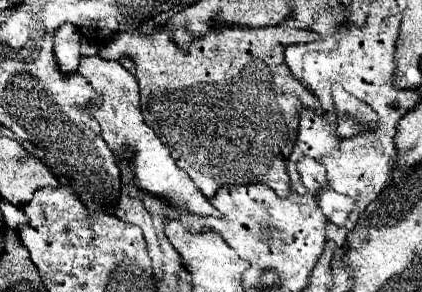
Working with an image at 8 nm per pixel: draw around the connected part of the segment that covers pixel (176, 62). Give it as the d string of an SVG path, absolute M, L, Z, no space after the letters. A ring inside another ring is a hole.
M146 21L142 25L142 33L116 33L112 41L106 39L106 43L100 43L98 55L108 61L120 59L122 55L134 59L146 125L156 131L168 147L174 163L188 173L206 197L214 195L222 183L266 183L276 191L276 195L286 197L290 195L286 161L296 141L298 107L306 105L320 111L320 103L286 67L284 47L316 39L320 39L320 35L314 31L284 25L260 29L228 27L196 39L188 51L182 51L174 45L168 25L154 25L152 21Z

